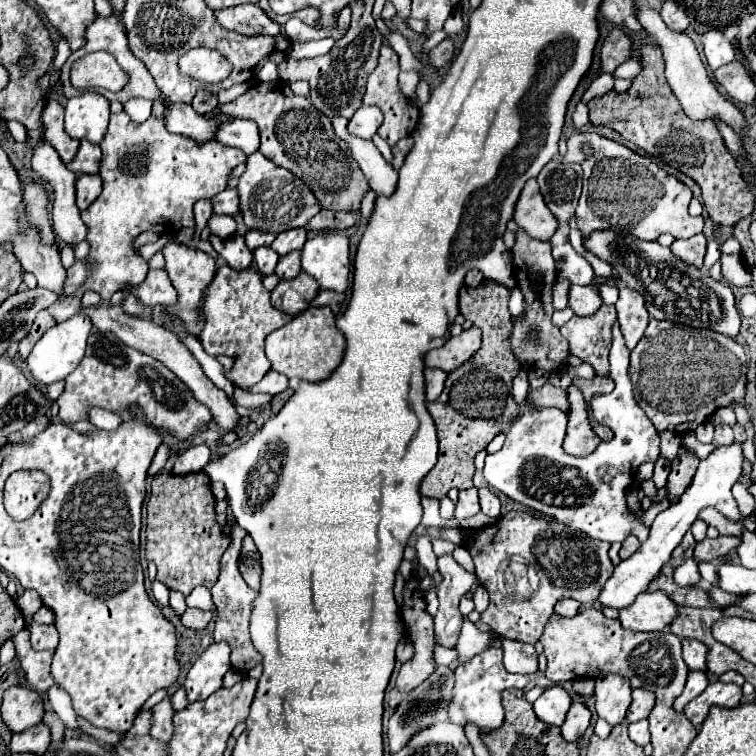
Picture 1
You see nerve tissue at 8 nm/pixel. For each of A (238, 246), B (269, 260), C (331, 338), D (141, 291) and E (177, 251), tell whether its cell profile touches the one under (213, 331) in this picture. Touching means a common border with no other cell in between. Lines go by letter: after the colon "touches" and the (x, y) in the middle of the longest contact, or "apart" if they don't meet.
A: touches (233, 267)
B: touches (257, 270)
C: touches (266, 338)
D: apart
E: touches (212, 278)

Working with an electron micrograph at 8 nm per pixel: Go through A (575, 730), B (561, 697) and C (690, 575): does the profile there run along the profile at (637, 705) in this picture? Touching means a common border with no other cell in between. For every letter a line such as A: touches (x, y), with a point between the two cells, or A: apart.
A: apart
B: apart
C: apart

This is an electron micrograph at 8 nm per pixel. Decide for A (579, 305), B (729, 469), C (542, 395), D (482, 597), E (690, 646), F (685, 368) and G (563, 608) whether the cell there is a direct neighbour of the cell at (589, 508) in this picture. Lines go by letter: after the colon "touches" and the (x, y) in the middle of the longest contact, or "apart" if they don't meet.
A: apart
B: touches (647, 537)
C: touches (546, 407)
D: apart
E: apart
F: touches (634, 396)
G: apart

